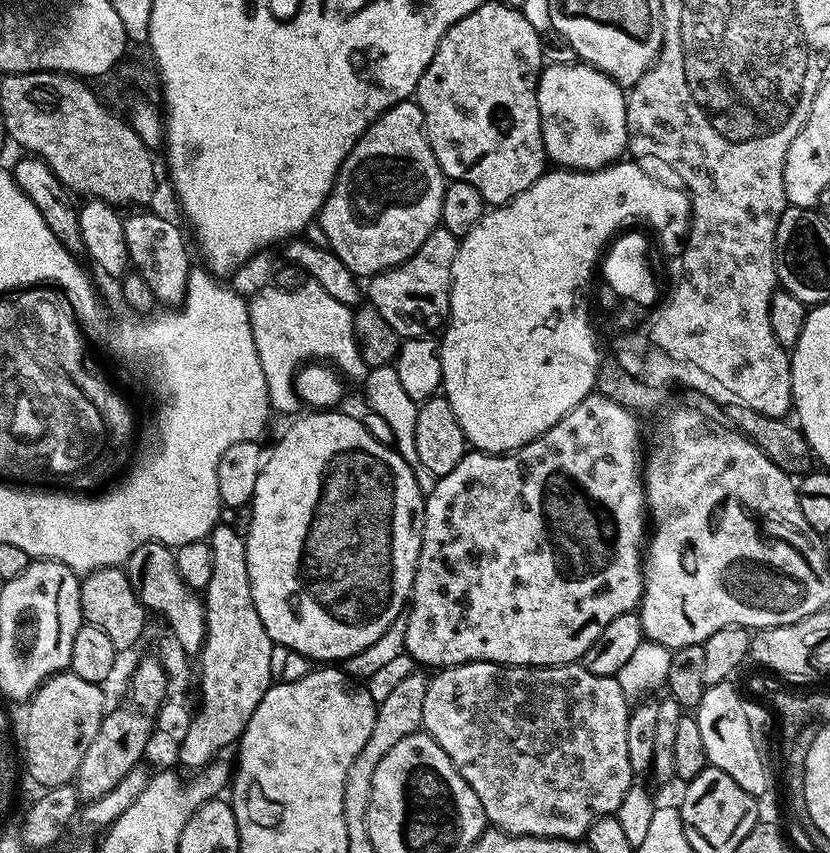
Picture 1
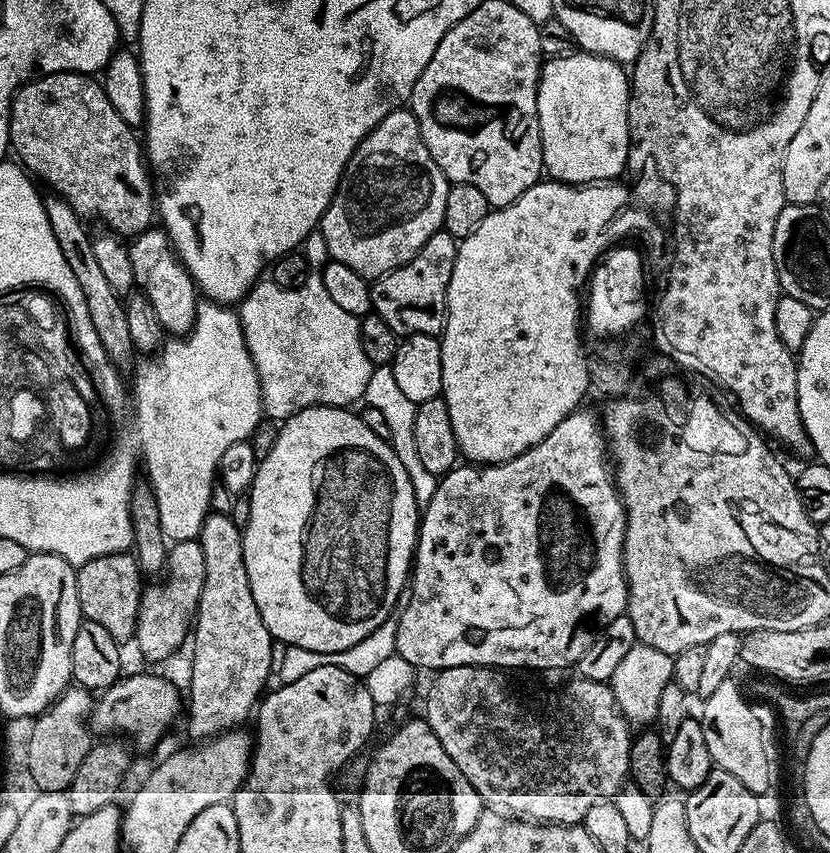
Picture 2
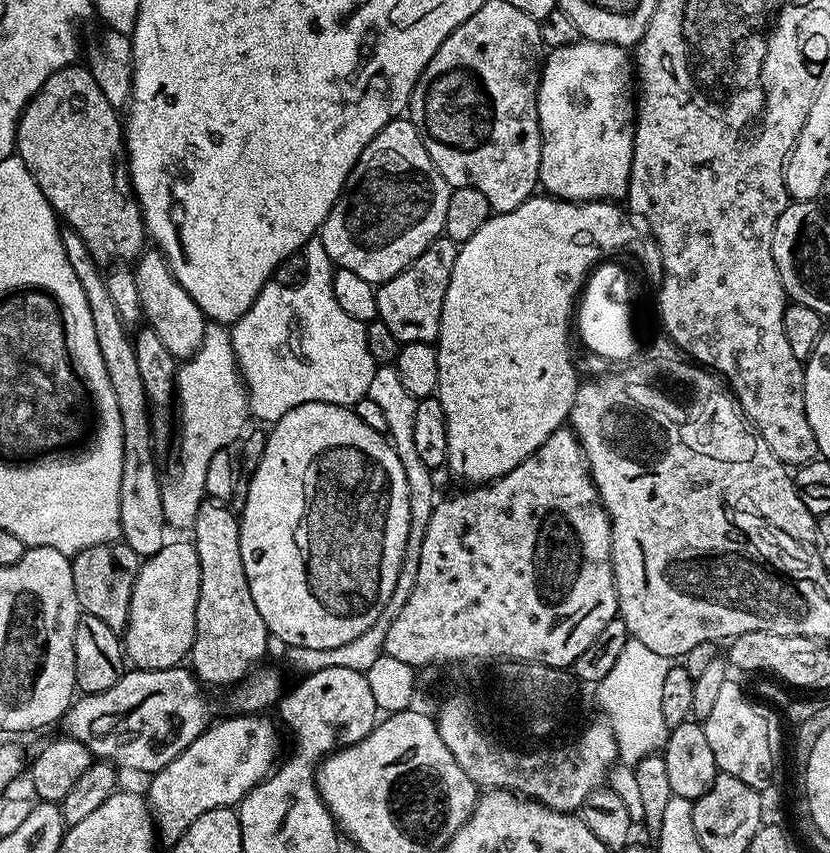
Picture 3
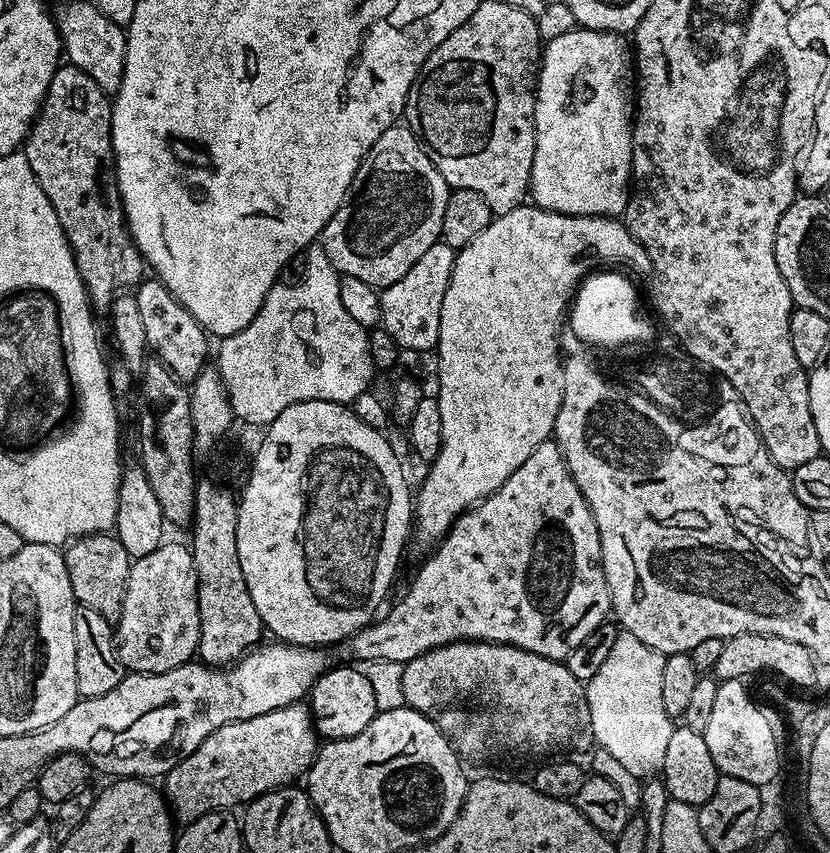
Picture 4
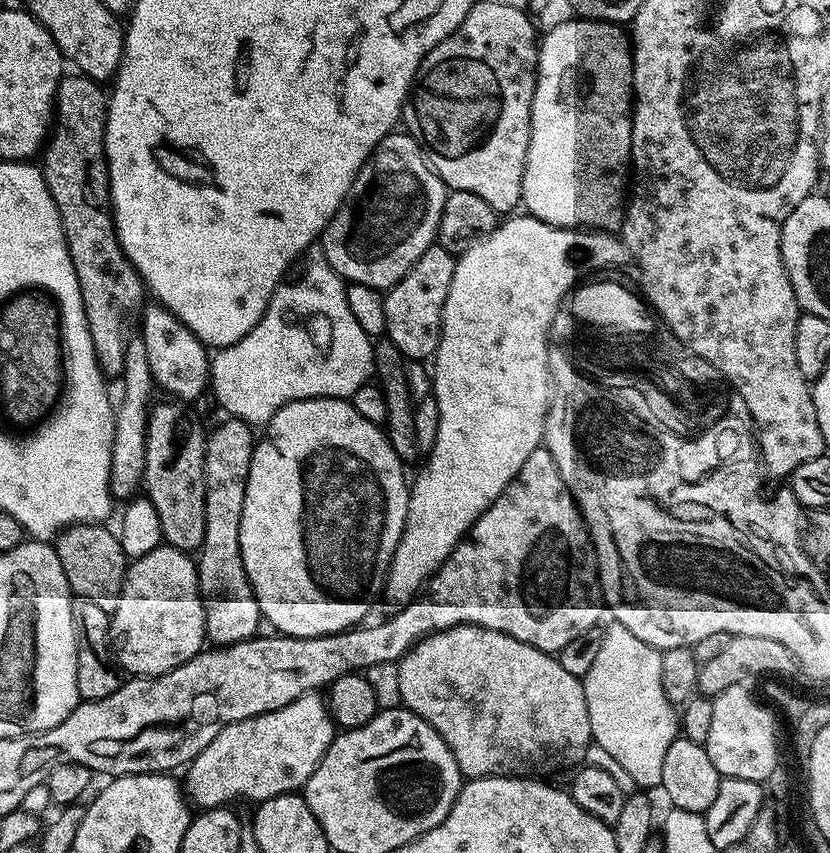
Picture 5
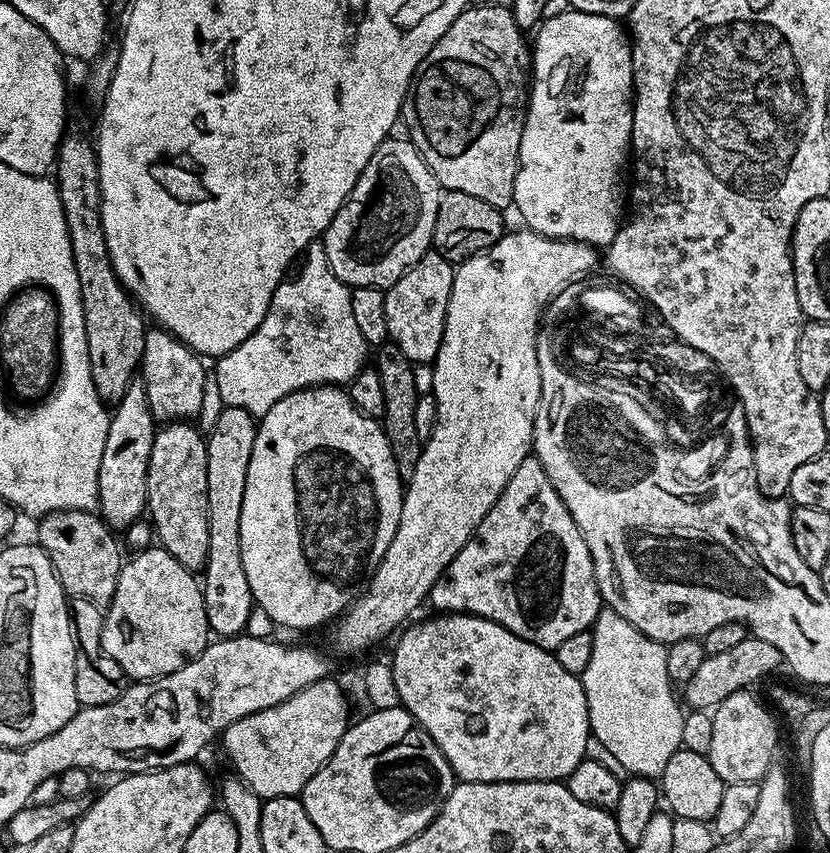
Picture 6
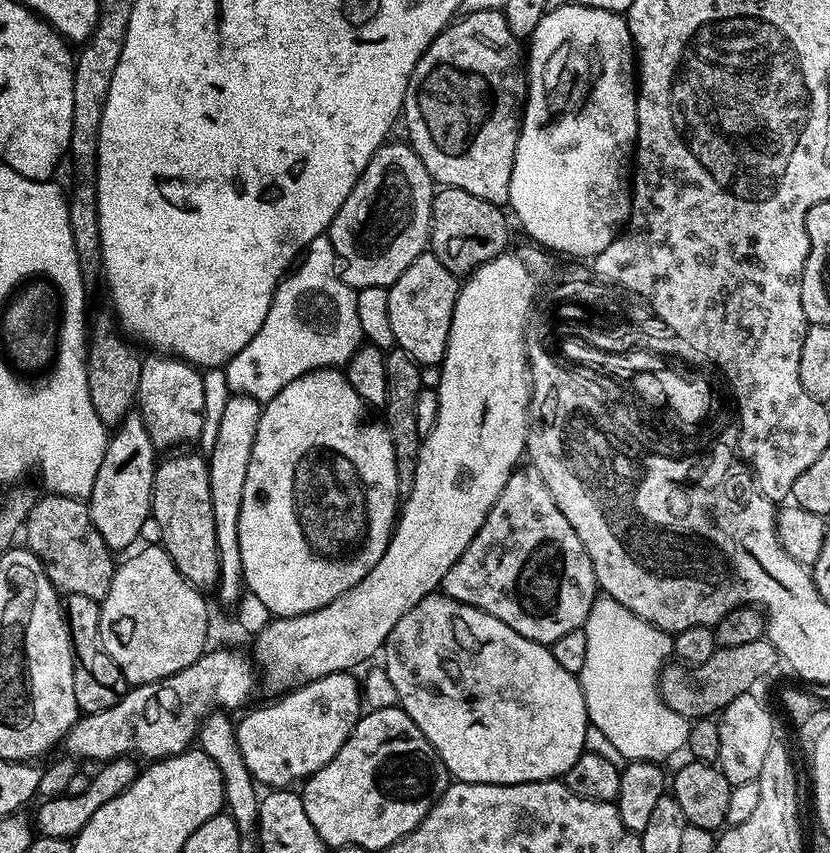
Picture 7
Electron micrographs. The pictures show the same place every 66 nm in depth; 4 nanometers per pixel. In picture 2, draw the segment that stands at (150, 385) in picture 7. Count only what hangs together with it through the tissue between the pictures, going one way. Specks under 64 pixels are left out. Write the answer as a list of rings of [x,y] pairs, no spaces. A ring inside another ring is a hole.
[[[160,228],[148,229],[129,243],[128,253],[135,287],[150,300],[165,333],[172,336],[188,334],[196,322],[198,289],[177,256],[167,232]]]

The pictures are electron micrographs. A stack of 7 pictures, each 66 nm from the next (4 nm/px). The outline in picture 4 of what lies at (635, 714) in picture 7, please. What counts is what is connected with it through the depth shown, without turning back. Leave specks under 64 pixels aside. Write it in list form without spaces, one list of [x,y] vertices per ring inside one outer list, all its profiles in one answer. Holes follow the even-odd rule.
[[[621,631],[610,650],[610,658],[606,658],[605,664],[598,669],[598,674],[594,674],[594,678],[586,684],[595,743],[604,748],[615,761],[619,761],[630,774],[639,778],[655,777],[663,769],[666,746],[674,727],[673,717],[662,707],[663,665],[664,656],[661,653],[646,646],[646,642],[638,642],[634,634]]]

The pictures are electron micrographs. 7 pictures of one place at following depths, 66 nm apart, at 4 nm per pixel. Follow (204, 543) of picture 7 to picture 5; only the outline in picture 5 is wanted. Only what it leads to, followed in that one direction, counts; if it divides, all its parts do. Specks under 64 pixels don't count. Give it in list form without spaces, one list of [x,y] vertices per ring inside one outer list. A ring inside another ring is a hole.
[[[164,398],[164,401],[153,403],[148,410],[148,429],[146,438],[146,458],[144,459],[143,495],[158,510],[158,522],[163,543],[172,548],[192,554],[202,546],[206,534],[206,486],[204,485],[204,441],[206,428],[191,412],[187,403],[175,398]]]

